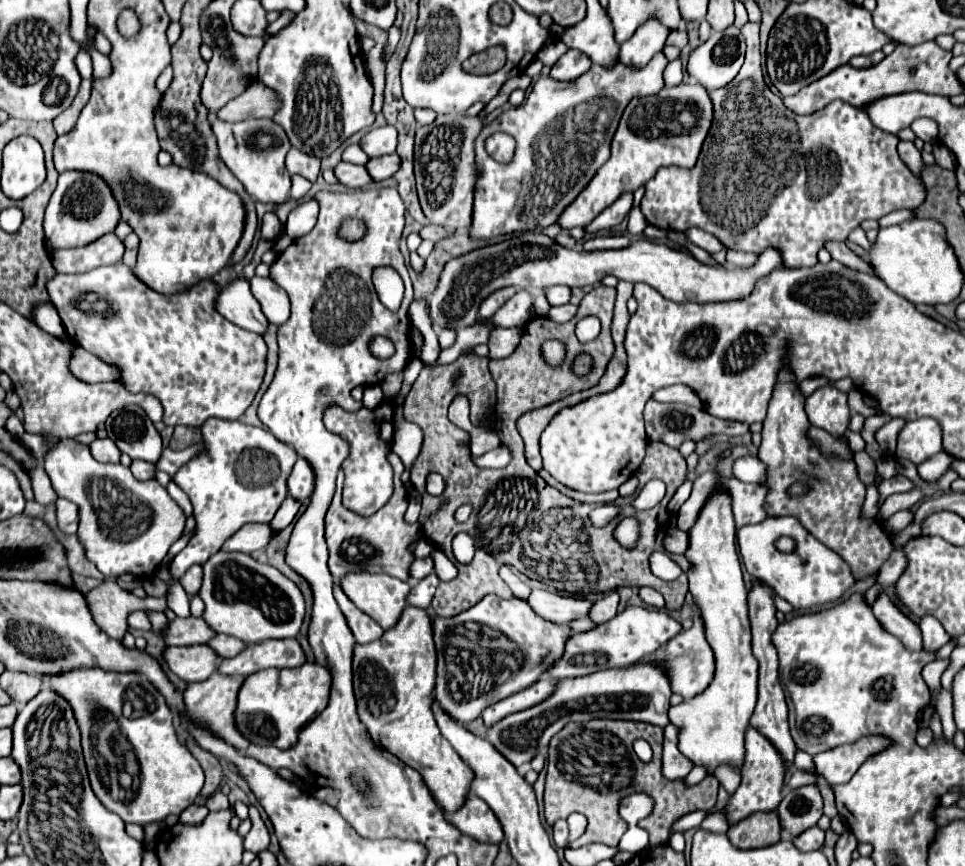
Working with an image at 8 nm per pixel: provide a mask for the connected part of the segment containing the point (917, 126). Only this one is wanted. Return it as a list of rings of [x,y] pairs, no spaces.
[[[919,118],[911,124],[910,128],[924,142],[933,142],[938,138],[938,125],[930,118]]]

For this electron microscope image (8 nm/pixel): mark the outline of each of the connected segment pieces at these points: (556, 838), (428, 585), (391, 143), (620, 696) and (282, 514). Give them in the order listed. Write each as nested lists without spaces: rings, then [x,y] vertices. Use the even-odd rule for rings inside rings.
[[[558,821],[552,827],[553,841],[556,847],[564,848],[568,841],[569,829],[566,821]]]
[[[430,573],[430,577],[426,579],[420,579],[418,583],[412,583],[412,591],[410,591],[410,599],[408,603],[410,605],[416,605],[416,607],[430,607],[430,601],[436,593],[436,587],[438,587],[438,579],[434,573]]]
[[[390,125],[370,129],[366,137],[360,141],[360,145],[368,157],[382,157],[394,153],[398,147],[398,131]]]
[[[636,663],[624,669],[604,669],[586,677],[566,679],[558,683],[554,695],[544,703],[530,707],[526,711],[508,715],[498,721],[488,731],[488,741],[514,765],[520,767],[536,753],[542,753],[548,747],[548,741],[568,723],[568,721],[590,721],[590,719],[630,719],[646,721],[650,725],[666,727],[668,725],[668,707],[670,707],[670,681],[666,673],[650,663]]]
[[[288,497],[288,499],[284,501],[284,505],[278,509],[278,513],[274,515],[274,519],[272,519],[272,523],[270,523],[272,529],[274,529],[274,531],[282,531],[284,527],[288,527],[288,525],[292,523],[292,519],[296,517],[300,505],[302,505],[302,503],[298,503],[296,499],[290,499],[290,497]]]

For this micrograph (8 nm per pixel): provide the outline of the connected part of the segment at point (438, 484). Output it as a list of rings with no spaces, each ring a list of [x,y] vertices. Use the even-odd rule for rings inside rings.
[[[430,473],[426,482],[426,491],[434,496],[441,495],[445,489],[445,483],[442,476],[438,473]]]

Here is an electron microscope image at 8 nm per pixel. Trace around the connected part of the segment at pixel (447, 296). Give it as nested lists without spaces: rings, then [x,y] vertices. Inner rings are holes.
[[[520,233],[512,239],[506,239],[498,245],[476,249],[468,255],[452,259],[446,263],[440,283],[430,297],[430,317],[440,327],[468,327],[478,317],[478,305],[486,299],[488,293],[502,287],[548,287],[548,285],[566,285],[566,287],[584,287],[598,285],[606,275],[624,279],[630,283],[646,283],[654,287],[662,297],[678,303],[714,303],[714,301],[734,301],[746,297],[754,283],[768,275],[776,265],[780,265],[780,253],[776,249],[766,249],[754,265],[750,267],[714,267],[704,265],[694,259],[690,253],[672,249],[664,243],[654,243],[648,239],[638,239],[630,247],[616,251],[574,251],[556,245],[550,237],[542,233]]]

